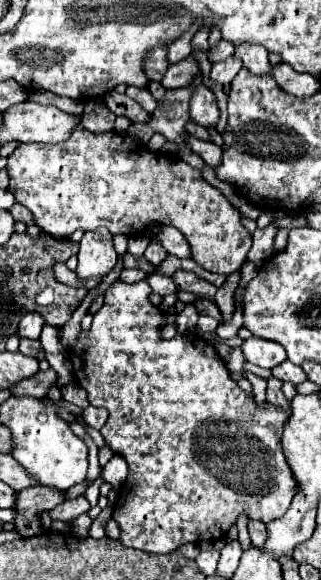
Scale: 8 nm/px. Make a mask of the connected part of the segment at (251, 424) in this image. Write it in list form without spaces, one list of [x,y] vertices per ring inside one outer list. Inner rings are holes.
[[[145,280],[135,282],[135,284],[125,284],[125,282],[115,282],[107,288],[105,292],[105,302],[101,306],[101,310],[93,316],[93,324],[89,332],[81,332],[77,344],[69,350],[71,362],[73,362],[73,374],[75,380],[79,382],[79,386],[83,386],[89,394],[89,402],[93,406],[103,406],[109,410],[109,420],[103,426],[103,438],[109,444],[109,448],[123,456],[129,464],[129,476],[121,486],[119,498],[113,506],[113,518],[119,522],[121,526],[121,542],[129,548],[137,548],[143,552],[153,552],[153,554],[169,554],[173,550],[177,550],[181,544],[198,543],[203,540],[219,540],[225,536],[225,532],[229,530],[231,524],[235,524],[235,518],[241,512],[247,512],[249,518],[261,520],[261,522],[271,522],[279,516],[283,516],[291,504],[291,498],[295,496],[297,484],[291,476],[291,470],[283,458],[281,452],[281,434],[283,434],[283,424],[287,420],[287,414],[281,408],[273,408],[271,404],[267,404],[265,410],[257,408],[255,400],[245,394],[239,384],[231,378],[225,362],[221,360],[221,356],[217,354],[215,346],[201,340],[201,338],[193,338],[189,336],[175,336],[171,340],[161,340],[159,338],[159,324],[161,324],[161,312],[157,310],[157,306],[153,306],[149,302],[149,294],[151,288],[147,286]]]

